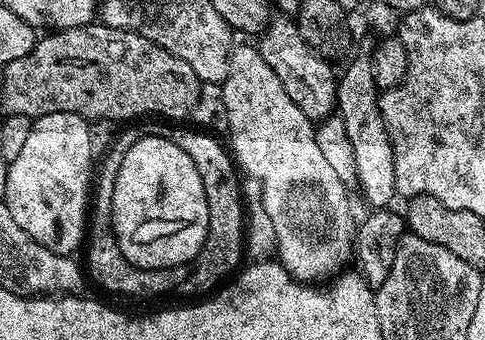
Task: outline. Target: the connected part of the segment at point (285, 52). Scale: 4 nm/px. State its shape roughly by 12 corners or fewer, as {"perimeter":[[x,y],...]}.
{"perimeter":[[293,18],[256,46],[309,119],[335,114],[336,71]]}

